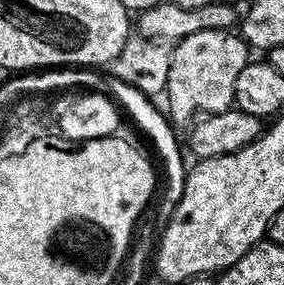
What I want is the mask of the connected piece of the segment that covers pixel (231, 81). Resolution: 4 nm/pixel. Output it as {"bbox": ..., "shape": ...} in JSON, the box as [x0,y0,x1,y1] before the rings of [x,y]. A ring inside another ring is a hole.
{"bbox":[165,30,249,125],"shape":[[[201,30],[178,41],[171,48],[169,82],[165,93],[166,111],[170,119],[178,125],[177,123],[183,124],[186,120],[194,121],[200,114],[228,111],[235,103],[237,77],[249,63],[247,55],[249,49],[246,40],[231,30]]]}

